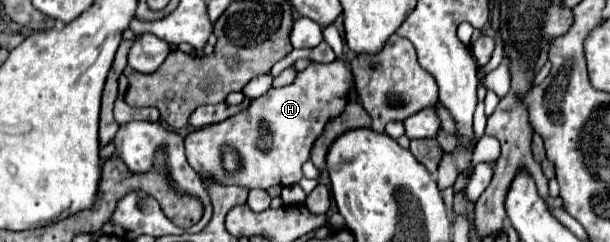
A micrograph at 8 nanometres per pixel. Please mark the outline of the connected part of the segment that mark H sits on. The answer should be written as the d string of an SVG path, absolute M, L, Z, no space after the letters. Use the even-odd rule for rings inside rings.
M335 59L333 63L309 63L307 69L299 71L295 81L291 85L285 85L281 89L269 89L265 95L253 99L249 103L247 109L243 109L241 113L221 121L221 123L213 123L201 129L191 131L185 137L185 153L187 153L187 161L189 165L197 171L197 173L213 173L217 177L217 181L225 183L225 185L241 185L241 187L249 187L249 189L269 189L273 185L295 185L301 181L303 177L303 163L309 159L311 147L313 143L323 135L323 129L327 125L327 121L333 117L339 117L345 111L347 105L347 93L353 87L353 73L349 69L349 65L341 59ZM223 147L231 147L235 153L241 155L243 167L235 173L227 173L223 169Z

